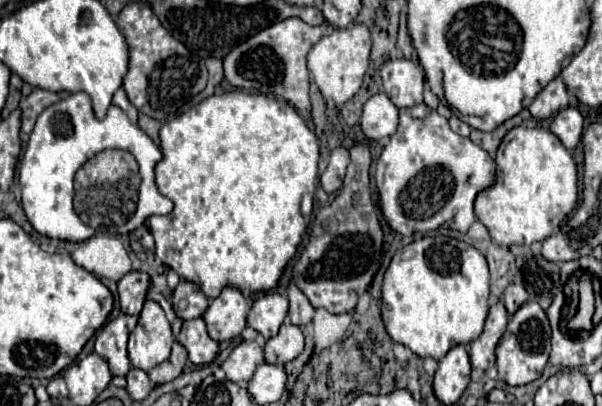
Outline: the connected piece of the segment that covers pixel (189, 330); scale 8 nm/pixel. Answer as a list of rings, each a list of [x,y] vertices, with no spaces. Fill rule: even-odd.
[[[201,317],[191,319],[191,321],[183,321],[183,327],[177,335],[177,341],[187,349],[189,361],[195,365],[211,363],[219,351],[219,343],[207,335],[205,321]]]

